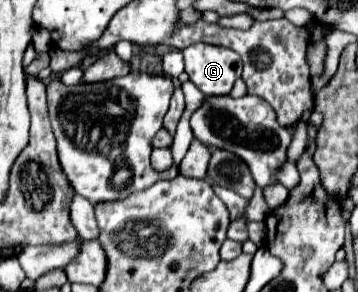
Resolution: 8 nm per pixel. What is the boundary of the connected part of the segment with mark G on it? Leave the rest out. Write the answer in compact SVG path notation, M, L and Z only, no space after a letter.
M193 43L183 49L185 55L185 71L189 79L205 93L205 95L229 95L233 83L241 77L241 57L225 47L215 47L207 43Z

